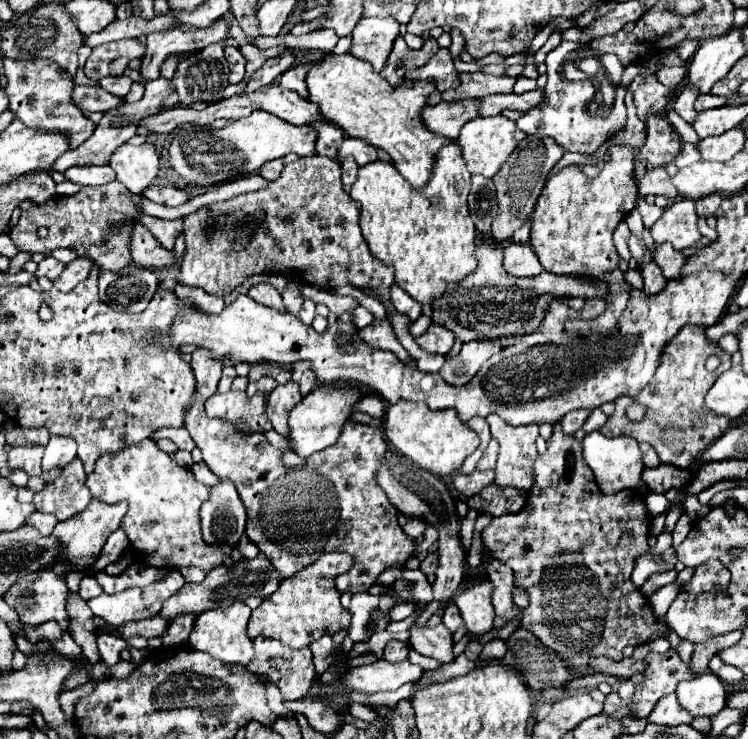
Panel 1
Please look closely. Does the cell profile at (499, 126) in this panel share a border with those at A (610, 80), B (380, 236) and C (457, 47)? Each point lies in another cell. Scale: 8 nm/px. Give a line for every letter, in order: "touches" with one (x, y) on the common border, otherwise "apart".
A: touches (519, 128)
B: touches (463, 158)
C: apart

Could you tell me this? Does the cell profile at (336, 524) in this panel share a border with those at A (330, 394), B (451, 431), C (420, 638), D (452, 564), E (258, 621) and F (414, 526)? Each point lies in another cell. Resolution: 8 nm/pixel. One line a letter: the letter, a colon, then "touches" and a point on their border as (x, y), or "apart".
A: touches (334, 443)
B: touches (384, 436)
C: apart
D: touches (381, 487)
E: touches (337, 576)
F: touches (403, 529)

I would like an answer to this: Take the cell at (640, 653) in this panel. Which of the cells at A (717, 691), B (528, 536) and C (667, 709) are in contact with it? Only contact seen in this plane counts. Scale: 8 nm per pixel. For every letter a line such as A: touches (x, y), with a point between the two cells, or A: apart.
A: apart
B: touches (606, 658)
C: apart

